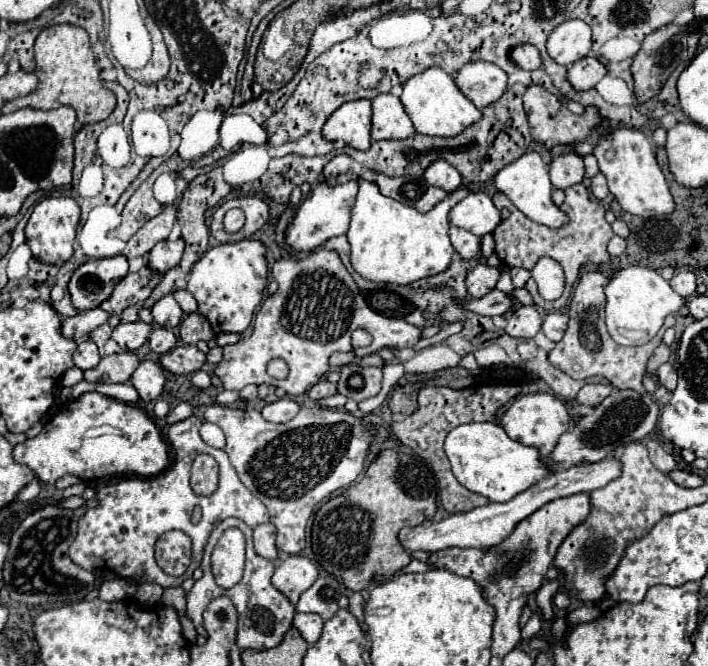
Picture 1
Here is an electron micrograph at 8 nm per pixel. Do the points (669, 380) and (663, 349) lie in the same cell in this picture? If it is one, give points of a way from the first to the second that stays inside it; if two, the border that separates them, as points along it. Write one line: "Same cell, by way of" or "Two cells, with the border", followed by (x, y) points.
Two cells, with the border (657, 373), (658, 368), (662, 366), (662, 364), (669, 363), (671, 361)

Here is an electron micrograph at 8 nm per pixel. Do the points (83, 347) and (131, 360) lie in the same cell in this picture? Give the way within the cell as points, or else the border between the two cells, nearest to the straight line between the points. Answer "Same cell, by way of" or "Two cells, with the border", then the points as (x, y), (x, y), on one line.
Two cells, with the border (84, 371), (96, 368), (96, 366), (98, 366), (98, 364), (100, 363), (102, 356)

